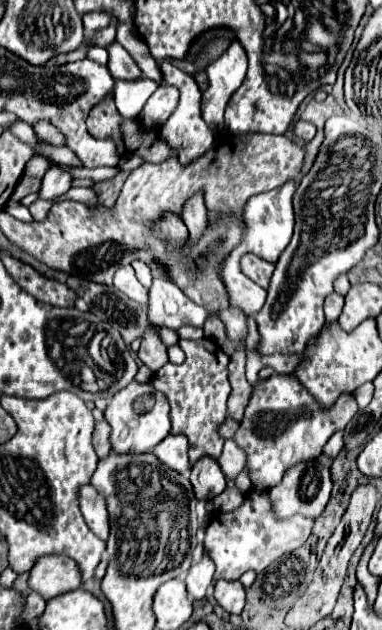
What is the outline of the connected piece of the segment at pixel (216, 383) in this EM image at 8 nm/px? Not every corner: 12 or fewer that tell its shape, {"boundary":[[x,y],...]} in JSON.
{"boundary":[[179,340],[151,384],[171,404],[171,432],[191,465],[219,458],[228,355],[211,340]]}

